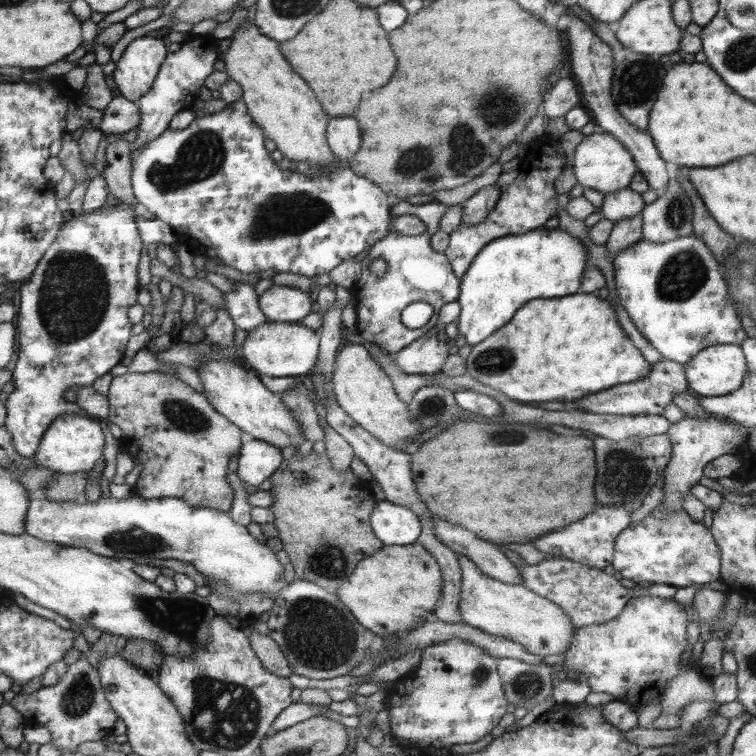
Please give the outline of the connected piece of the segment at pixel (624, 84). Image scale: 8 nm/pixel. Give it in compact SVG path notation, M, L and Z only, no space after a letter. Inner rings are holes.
M628 54L622 62L618 62L613 71L612 95L617 102L618 112L634 124L636 128L648 131L650 108L656 103L656 94L662 86L662 78L668 70L660 64L660 55Z

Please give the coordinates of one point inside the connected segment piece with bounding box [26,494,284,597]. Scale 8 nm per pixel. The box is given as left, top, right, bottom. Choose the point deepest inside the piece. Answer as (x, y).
(232, 560)

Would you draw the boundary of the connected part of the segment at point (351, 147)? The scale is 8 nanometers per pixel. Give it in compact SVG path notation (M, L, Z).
M330 118L330 128L326 128L330 148L342 160L352 161L361 150L360 128L354 118Z

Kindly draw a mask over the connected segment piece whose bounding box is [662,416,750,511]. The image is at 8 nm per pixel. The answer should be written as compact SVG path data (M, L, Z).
M719 416L714 418L704 418L703 420L683 419L674 423L667 432L673 447L672 458L664 470L666 486L662 498L662 505L668 511L676 511L678 507L684 509L684 498L690 493L694 485L698 484L703 474L703 468L712 459L726 454L735 455L739 452L740 446L746 444L749 438L749 428L746 428L734 421Z

